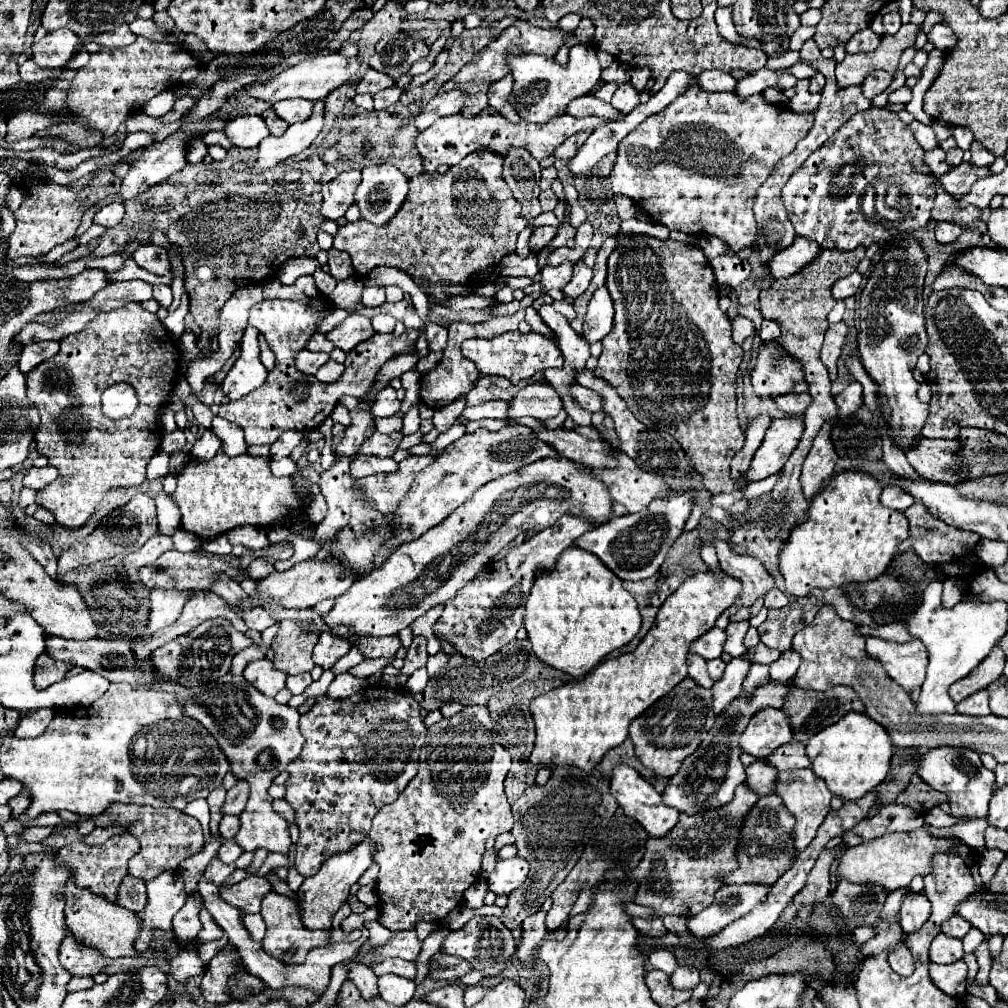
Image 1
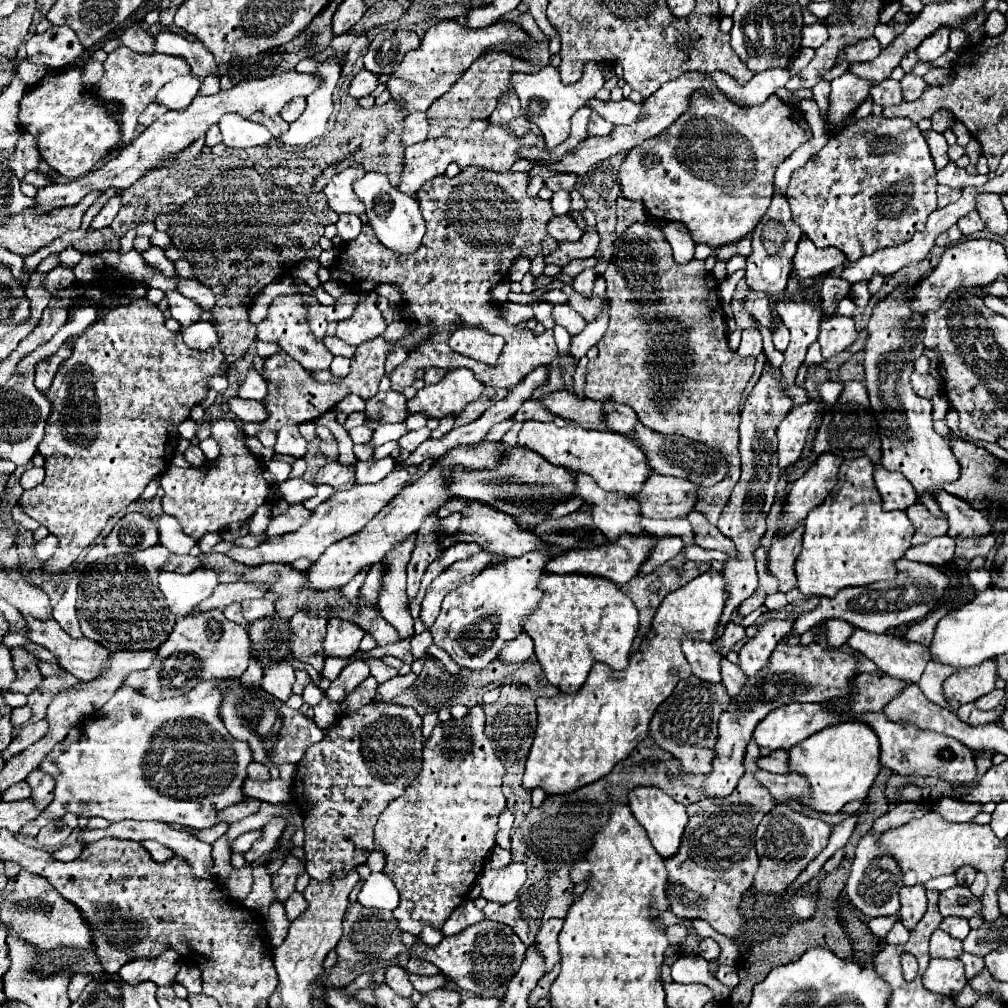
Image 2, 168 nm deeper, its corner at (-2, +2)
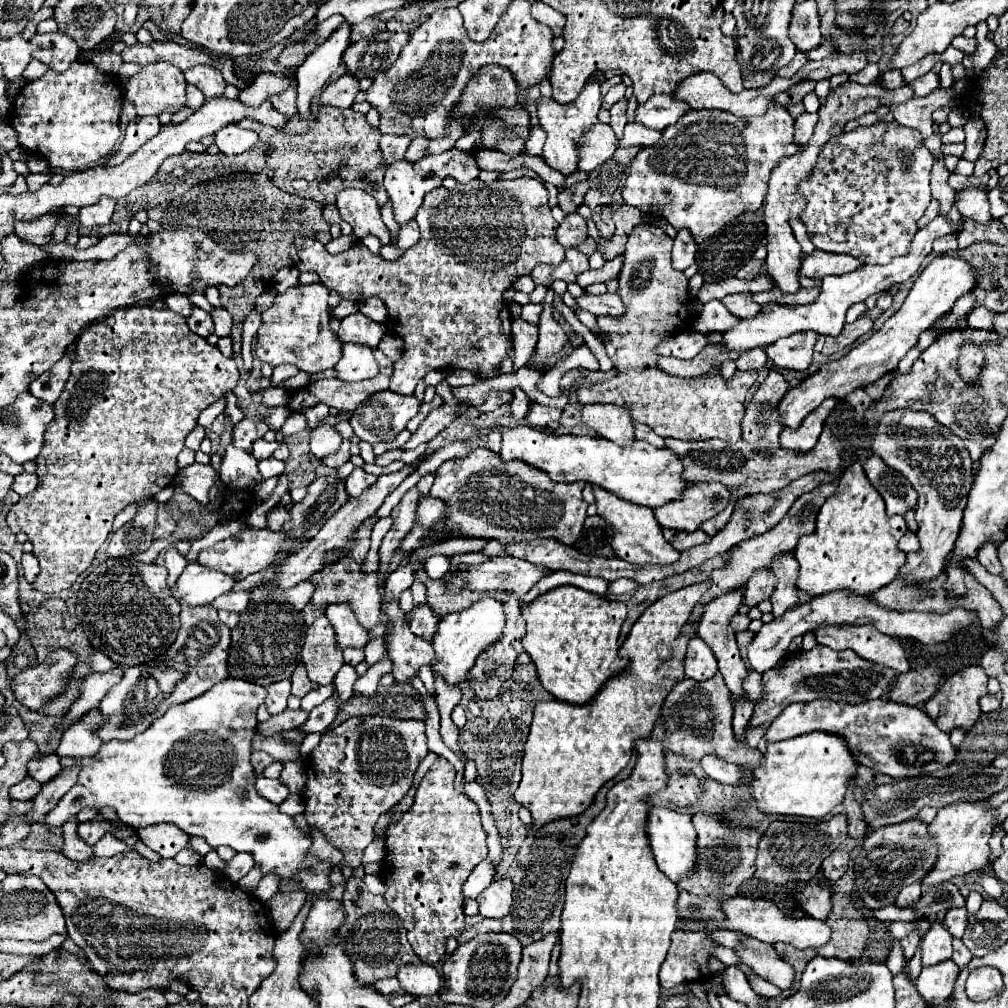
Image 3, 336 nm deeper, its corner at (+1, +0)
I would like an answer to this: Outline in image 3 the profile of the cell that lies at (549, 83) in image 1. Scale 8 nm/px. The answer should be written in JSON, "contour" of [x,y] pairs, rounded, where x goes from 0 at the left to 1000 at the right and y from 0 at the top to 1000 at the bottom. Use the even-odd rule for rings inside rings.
{"contour":[[[584,81],[576,89],[576,93],[564,103],[557,105],[557,103],[551,103],[551,99],[547,99],[547,97],[537,97],[533,101],[535,123],[543,133],[541,147],[539,147],[539,159],[547,167],[555,169],[561,175],[564,175],[564,173],[568,173],[572,169],[572,163],[574,163],[574,139],[592,121],[594,107],[596,107],[596,89],[594,89],[592,81]]]}

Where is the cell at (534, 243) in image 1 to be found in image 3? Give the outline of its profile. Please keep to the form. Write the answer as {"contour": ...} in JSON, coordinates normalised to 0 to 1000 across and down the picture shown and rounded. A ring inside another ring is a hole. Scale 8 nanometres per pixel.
{"contour":[[[564,212],[553,226],[553,238],[561,246],[572,246],[582,236],[582,220],[574,212]]]}

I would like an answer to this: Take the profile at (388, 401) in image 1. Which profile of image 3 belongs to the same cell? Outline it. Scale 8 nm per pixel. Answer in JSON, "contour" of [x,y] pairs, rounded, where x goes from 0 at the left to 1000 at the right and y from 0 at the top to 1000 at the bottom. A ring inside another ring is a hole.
{"contour":[[[388,387],[370,391],[364,399],[358,399],[348,415],[352,431],[366,438],[376,440],[392,435],[404,419],[416,409],[418,399],[412,393],[398,393]]]}

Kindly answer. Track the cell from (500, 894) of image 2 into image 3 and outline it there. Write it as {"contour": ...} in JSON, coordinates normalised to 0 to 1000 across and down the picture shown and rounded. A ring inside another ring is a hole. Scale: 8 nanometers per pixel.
{"contour":[[[503,871],[491,873],[485,881],[481,881],[475,889],[475,907],[481,911],[501,911],[507,901],[507,885],[509,877]]]}

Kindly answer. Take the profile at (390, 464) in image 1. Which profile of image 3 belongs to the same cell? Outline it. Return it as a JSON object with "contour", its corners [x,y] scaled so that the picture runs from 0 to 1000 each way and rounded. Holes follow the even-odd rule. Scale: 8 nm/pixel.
{"contour":[[[352,464],[342,476],[342,484],[344,484],[346,492],[350,492],[350,490],[354,492],[354,490],[358,490],[362,484],[366,484],[372,478],[374,478],[374,472],[364,470],[360,464]]]}

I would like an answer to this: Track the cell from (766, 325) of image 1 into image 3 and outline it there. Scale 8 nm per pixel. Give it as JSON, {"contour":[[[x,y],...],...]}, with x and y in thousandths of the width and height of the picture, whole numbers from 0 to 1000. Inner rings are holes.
{"contour":[[[801,327],[793,329],[781,335],[775,335],[773,339],[761,343],[757,349],[761,355],[773,365],[773,367],[791,367],[797,369],[805,363],[807,357],[807,343],[811,339],[811,329]]]}

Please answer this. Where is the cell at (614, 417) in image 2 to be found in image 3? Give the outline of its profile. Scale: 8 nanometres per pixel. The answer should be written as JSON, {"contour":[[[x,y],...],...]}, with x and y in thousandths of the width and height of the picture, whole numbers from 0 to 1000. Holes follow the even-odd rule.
{"contour":[[[630,421],[630,435],[632,437],[640,437],[640,438],[646,438],[648,442],[654,442],[654,444],[660,444],[660,435],[652,433],[644,423],[640,421]]]}

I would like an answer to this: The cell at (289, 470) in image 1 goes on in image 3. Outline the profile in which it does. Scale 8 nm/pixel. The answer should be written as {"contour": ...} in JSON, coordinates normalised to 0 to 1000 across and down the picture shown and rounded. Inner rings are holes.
{"contour":[[[267,452],[267,454],[263,454],[263,456],[257,458],[257,468],[259,468],[261,474],[277,472],[277,470],[281,470],[281,466],[283,466],[283,458],[273,456],[271,452]]]}

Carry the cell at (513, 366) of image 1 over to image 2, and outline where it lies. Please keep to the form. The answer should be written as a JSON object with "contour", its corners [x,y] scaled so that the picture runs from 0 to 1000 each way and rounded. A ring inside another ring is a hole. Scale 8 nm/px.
{"contour":[[[464,165],[452,177],[435,175],[425,179],[415,188],[413,194],[417,210],[423,218],[423,232],[413,250],[393,252],[391,248],[383,246],[371,234],[367,222],[359,224],[355,236],[339,242],[335,258],[329,264],[329,276],[341,280],[348,290],[360,291],[364,286],[362,280],[366,280],[365,287],[379,280],[389,280],[399,286],[399,308],[407,310],[407,313],[415,319],[431,317],[433,321],[446,321],[446,317],[458,317],[502,333],[502,341],[493,361],[486,363],[446,347],[444,331],[435,329],[435,333],[427,333],[423,341],[417,341],[411,345],[411,349],[405,349],[403,359],[387,371],[391,387],[399,389],[413,375],[413,367],[427,363],[440,367],[460,363],[466,365],[482,383],[508,385],[534,363],[546,361],[554,355],[548,327],[540,327],[536,333],[528,327],[512,329],[508,323],[496,317],[494,302],[486,298],[486,288],[494,280],[502,278],[510,256],[530,256],[534,250],[546,252],[554,244],[554,240],[542,230],[542,220],[550,214],[546,200],[526,196],[522,192],[522,185],[524,173],[520,171],[486,171],[476,165]]]}

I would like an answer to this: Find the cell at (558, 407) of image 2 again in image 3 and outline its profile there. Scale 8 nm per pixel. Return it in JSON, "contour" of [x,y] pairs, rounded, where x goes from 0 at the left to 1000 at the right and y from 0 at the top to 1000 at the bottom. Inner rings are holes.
{"contour":[[[584,401],[578,403],[576,413],[584,425],[614,442],[624,442],[626,438],[630,438],[628,415],[626,407],[622,405],[610,401]]]}

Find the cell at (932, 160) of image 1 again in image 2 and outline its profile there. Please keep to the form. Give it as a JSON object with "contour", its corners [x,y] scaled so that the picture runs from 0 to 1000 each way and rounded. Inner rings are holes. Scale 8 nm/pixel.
{"contour":[[[940,161],[935,169],[931,169],[929,177],[931,177],[931,183],[940,183],[942,187],[956,187],[956,185],[962,185],[962,183],[972,185],[972,183],[976,183],[980,179],[980,175],[960,173],[956,167],[948,165],[946,161]]]}

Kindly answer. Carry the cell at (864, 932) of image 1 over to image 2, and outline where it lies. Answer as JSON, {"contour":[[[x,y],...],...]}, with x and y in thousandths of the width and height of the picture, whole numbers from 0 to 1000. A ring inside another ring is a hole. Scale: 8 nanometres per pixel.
{"contour":[[[883,909],[883,911],[867,911],[867,913],[861,915],[861,921],[869,931],[879,931],[885,917],[887,917],[887,909]]]}

